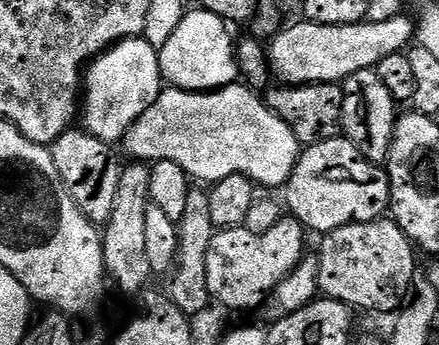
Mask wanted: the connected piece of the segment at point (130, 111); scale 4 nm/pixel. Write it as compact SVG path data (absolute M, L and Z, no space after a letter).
M142 37L118 41L114 47L100 53L90 62L86 70L85 108L81 113L82 128L97 139L116 143L115 141L130 134L133 123L137 123L137 119L141 119L141 115L145 115L145 111L153 107L153 103L164 88L165 82L157 50Z

